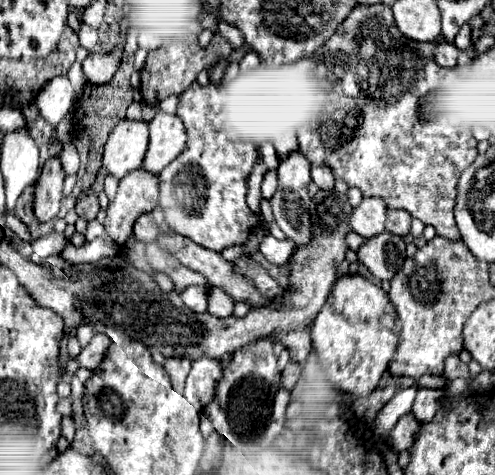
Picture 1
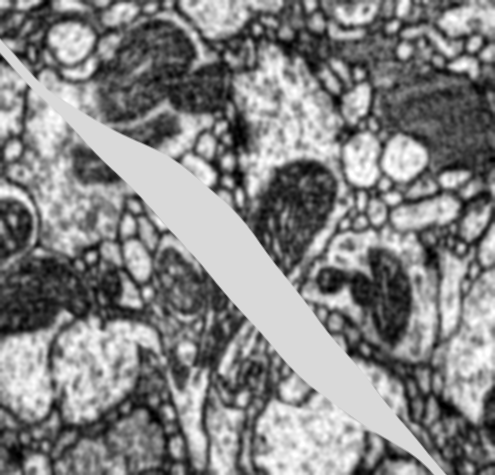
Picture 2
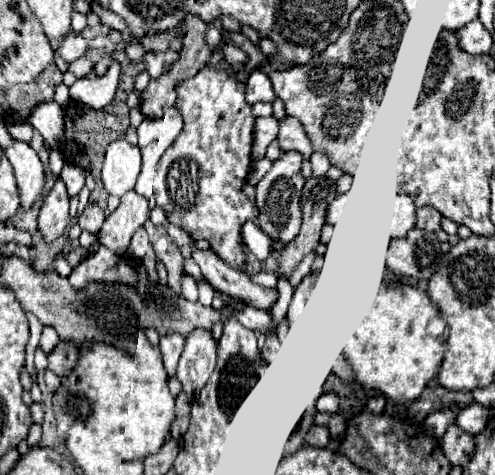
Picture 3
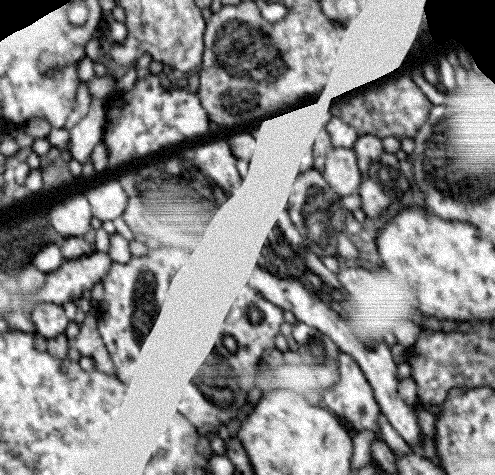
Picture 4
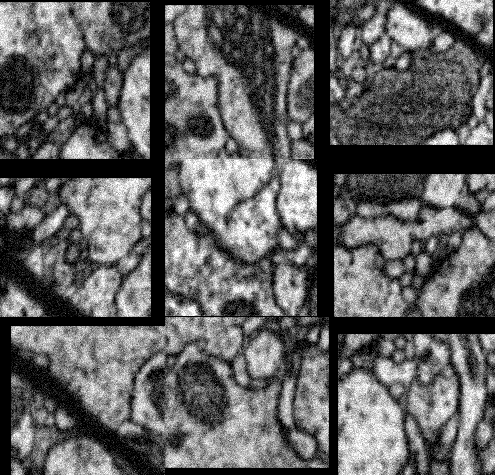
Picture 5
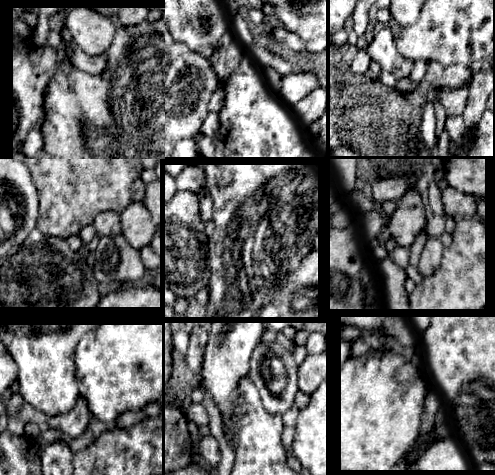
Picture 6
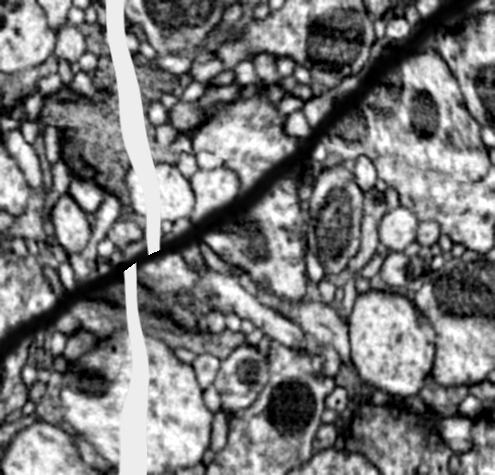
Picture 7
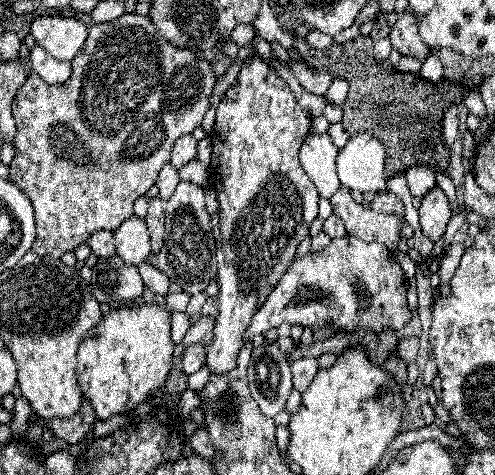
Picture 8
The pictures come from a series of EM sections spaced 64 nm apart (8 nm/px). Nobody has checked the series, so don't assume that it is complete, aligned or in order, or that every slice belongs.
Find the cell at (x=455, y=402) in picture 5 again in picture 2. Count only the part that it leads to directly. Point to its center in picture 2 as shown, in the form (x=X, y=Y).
(x=223, y=423)

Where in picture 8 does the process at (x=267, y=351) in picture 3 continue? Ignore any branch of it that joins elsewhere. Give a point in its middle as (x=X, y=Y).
(x=193, y=359)

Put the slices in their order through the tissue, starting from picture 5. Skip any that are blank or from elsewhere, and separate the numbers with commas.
5, 4, 2, 6, 8, 7, 3, 1

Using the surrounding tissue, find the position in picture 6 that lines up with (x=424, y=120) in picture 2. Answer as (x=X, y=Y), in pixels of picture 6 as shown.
(x=366, y=142)

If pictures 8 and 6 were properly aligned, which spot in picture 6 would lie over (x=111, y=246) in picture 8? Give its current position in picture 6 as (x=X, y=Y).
(x=111, y=227)

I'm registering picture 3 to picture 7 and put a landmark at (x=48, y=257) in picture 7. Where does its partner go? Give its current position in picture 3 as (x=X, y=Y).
(x=22, y=250)

